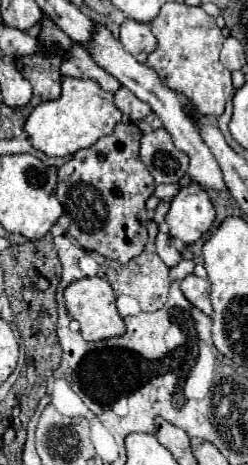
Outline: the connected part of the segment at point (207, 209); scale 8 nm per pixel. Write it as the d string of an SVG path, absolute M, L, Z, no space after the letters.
M194 181L180 189L180 193L172 199L170 211L166 215L166 223L170 227L170 235L184 245L200 239L216 219L216 211L208 193L196 185Z

